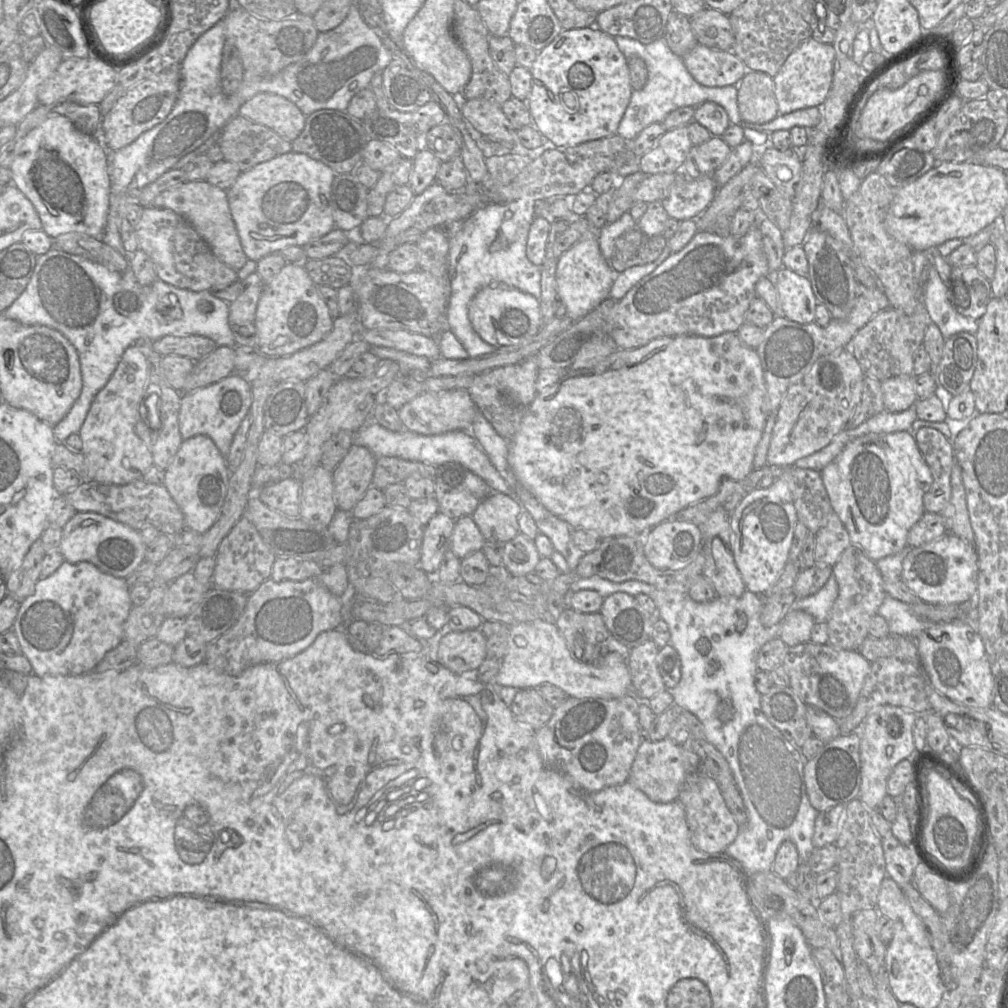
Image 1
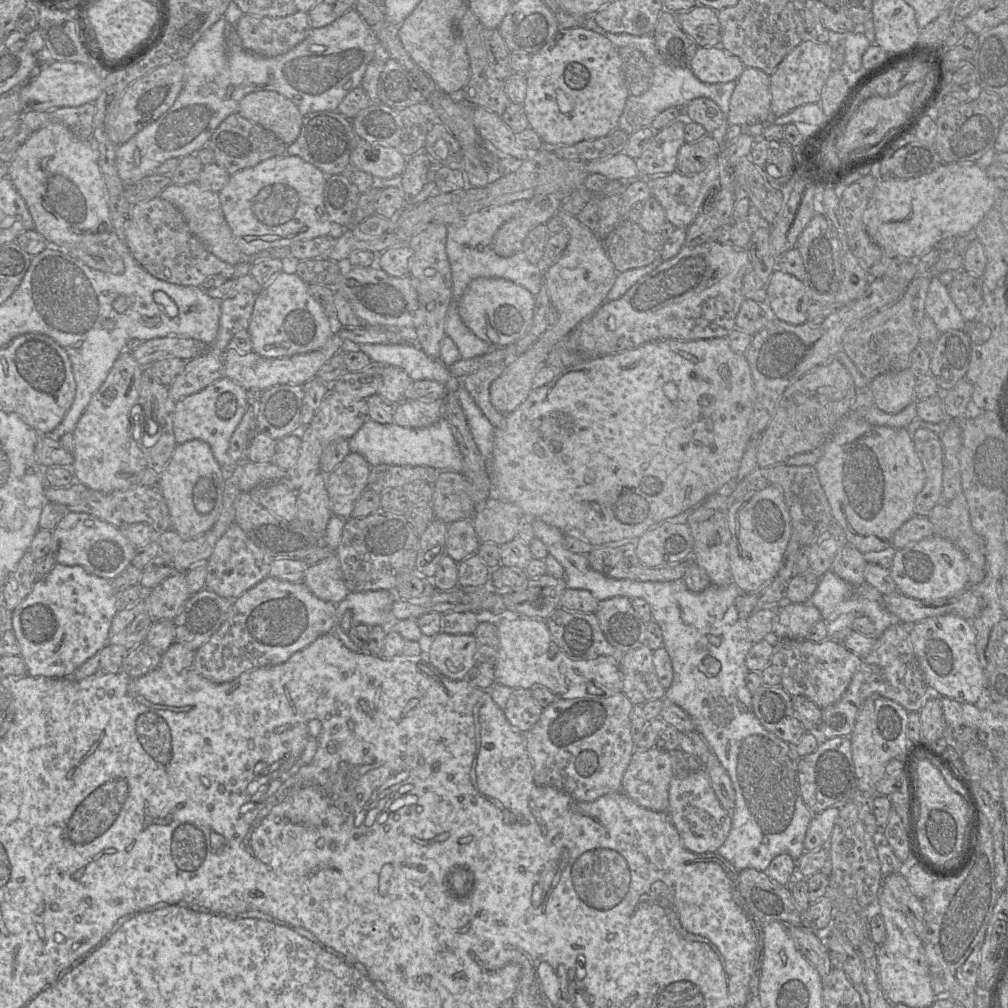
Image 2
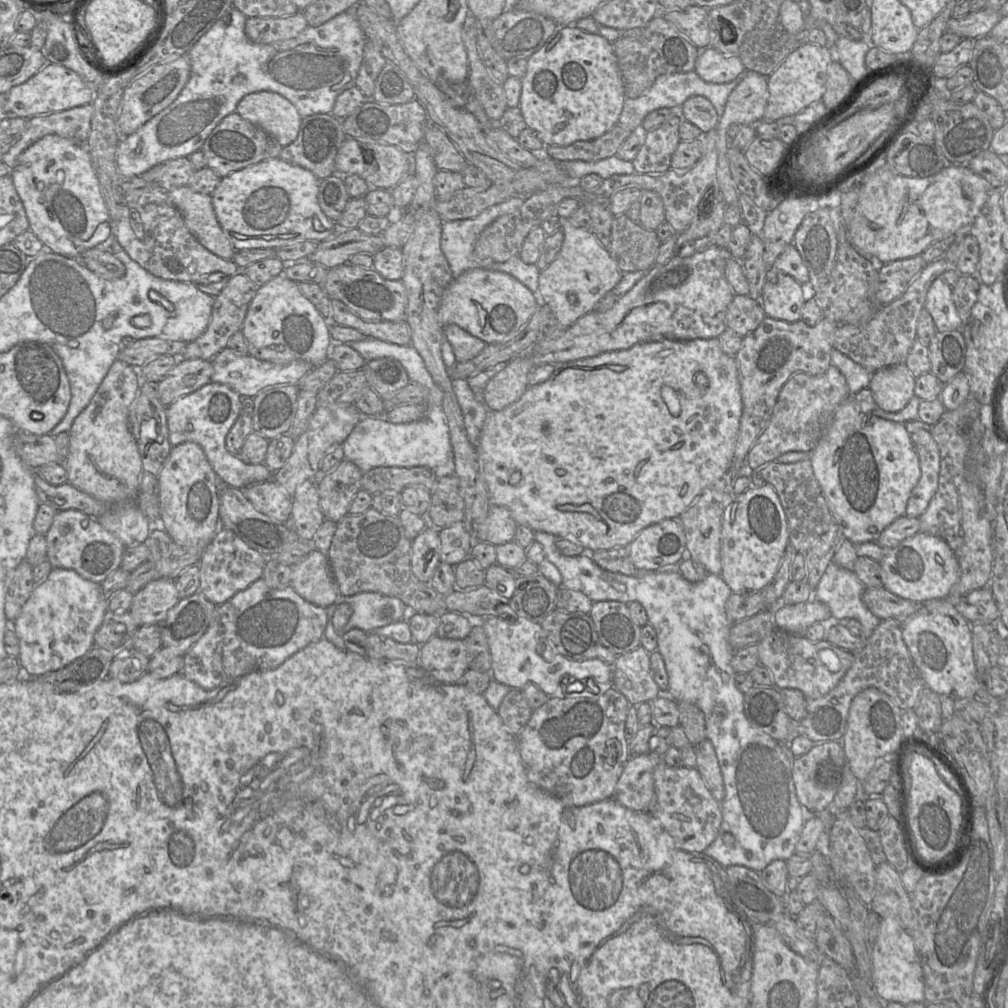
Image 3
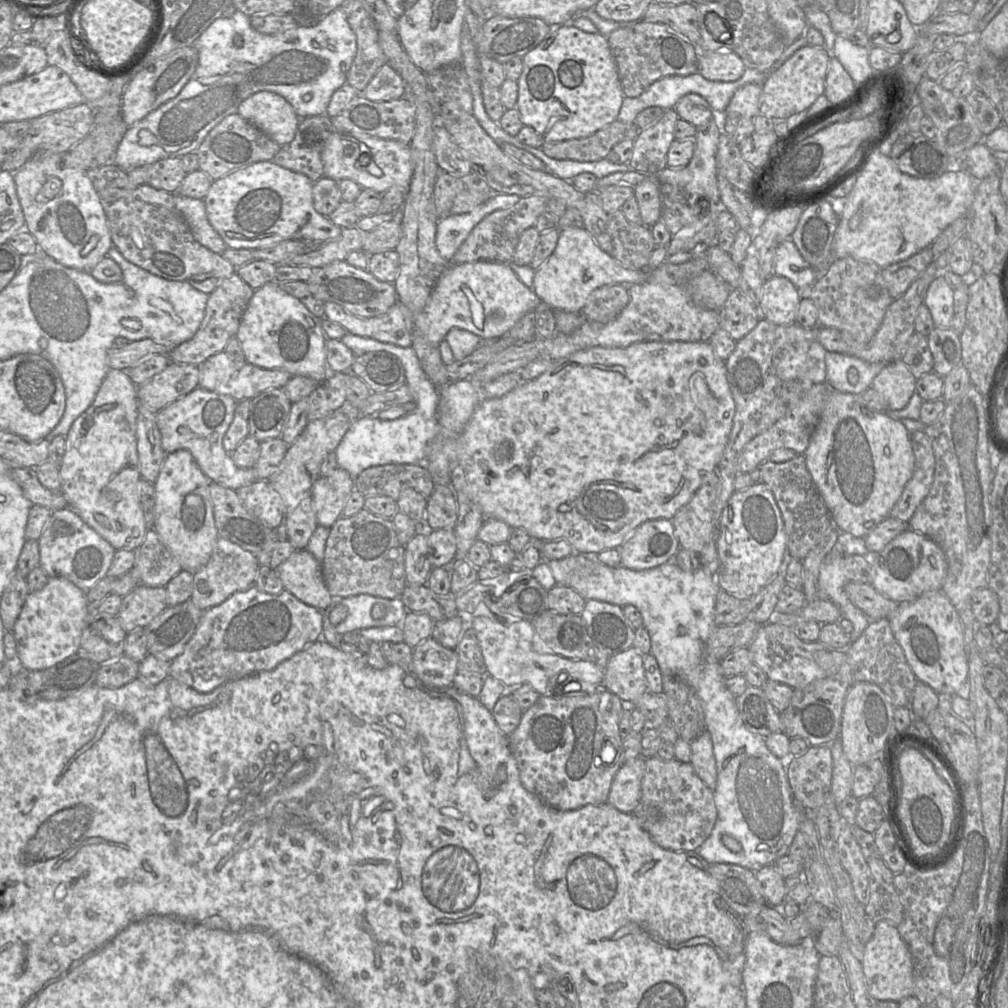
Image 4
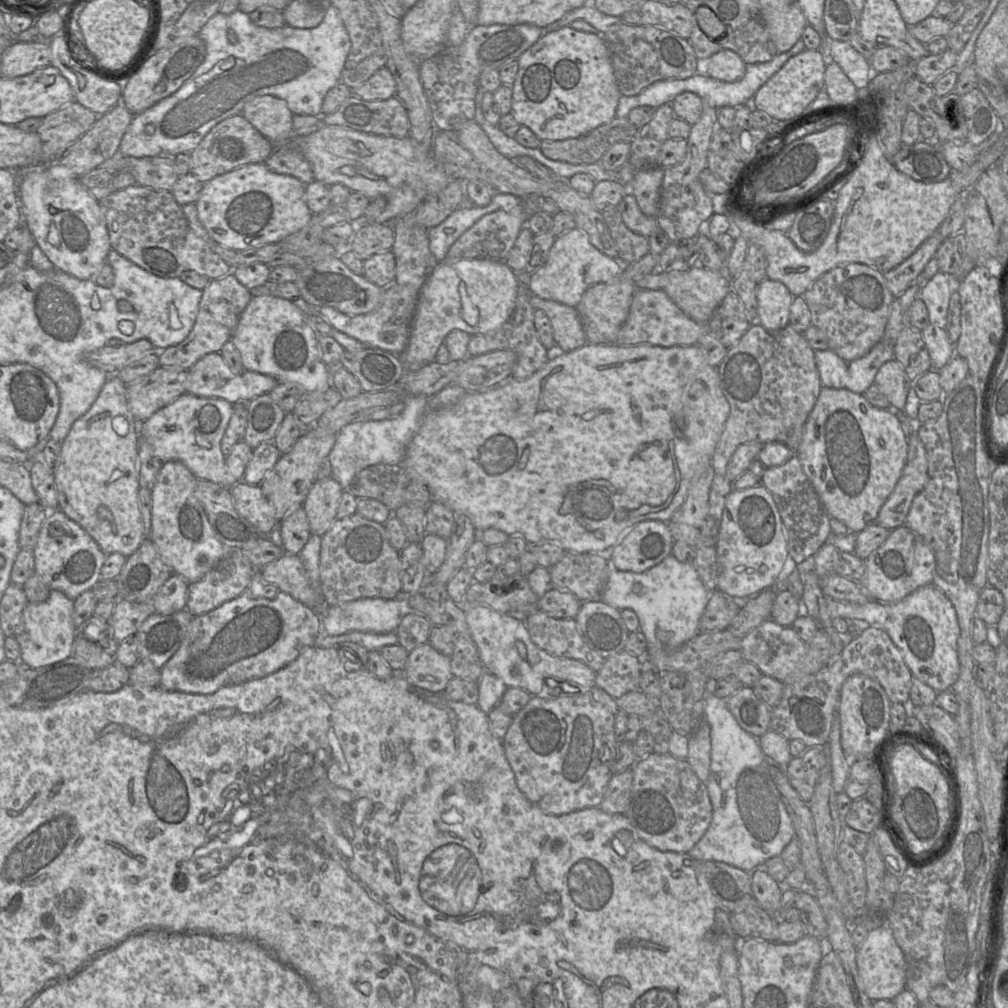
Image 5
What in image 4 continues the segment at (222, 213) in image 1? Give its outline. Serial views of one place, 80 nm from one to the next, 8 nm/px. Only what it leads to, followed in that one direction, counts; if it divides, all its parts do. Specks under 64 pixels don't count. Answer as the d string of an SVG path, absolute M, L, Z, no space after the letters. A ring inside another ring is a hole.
M173 193L174 204L188 223L194 239L209 250L222 254L227 248L219 233L210 224L203 199Z

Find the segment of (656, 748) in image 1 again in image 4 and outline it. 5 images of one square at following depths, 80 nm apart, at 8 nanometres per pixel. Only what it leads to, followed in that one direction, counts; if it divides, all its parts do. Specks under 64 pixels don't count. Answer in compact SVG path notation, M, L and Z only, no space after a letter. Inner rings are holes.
M639 756L625 762L613 778L606 802L621 812L632 813L640 801L645 759Z

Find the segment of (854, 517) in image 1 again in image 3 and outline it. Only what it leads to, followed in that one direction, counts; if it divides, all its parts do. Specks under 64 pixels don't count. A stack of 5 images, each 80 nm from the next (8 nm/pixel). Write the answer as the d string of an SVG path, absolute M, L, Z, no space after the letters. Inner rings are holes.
M849 396L838 407L811 452L810 461L833 520L841 526L846 539L854 544L876 542L891 523L905 516L910 495L921 477L919 458L905 424L862 413L854 401L854 396Z

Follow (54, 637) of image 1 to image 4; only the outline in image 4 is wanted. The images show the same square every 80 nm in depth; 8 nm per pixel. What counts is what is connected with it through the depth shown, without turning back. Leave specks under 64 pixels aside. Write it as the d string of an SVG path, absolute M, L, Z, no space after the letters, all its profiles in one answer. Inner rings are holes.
M50 577L41 590L29 593L12 631L18 657L5 661L14 666L14 672L20 669L43 670L60 663L80 649L81 634L88 616L86 592L65 577Z

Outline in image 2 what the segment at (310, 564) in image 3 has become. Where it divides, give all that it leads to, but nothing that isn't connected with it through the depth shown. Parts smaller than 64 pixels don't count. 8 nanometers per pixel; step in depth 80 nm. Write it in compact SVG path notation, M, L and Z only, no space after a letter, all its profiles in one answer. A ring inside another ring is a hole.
M335 554L309 566L302 582L319 599L337 604L349 593Z

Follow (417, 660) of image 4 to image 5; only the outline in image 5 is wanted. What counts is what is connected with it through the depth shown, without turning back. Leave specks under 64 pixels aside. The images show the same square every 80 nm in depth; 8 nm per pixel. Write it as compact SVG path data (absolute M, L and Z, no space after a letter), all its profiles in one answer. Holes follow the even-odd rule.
M427 642L410 651L403 671L395 673L402 673L417 688L442 693L453 677L450 661L449 656L441 654Z

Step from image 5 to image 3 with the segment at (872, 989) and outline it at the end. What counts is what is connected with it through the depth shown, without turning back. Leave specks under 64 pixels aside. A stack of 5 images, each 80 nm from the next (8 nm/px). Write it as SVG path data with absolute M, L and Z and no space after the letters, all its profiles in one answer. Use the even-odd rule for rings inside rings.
M893 918L881 919L879 934L872 948L871 985L884 1003L925 1003L923 970L914 940L907 929Z

